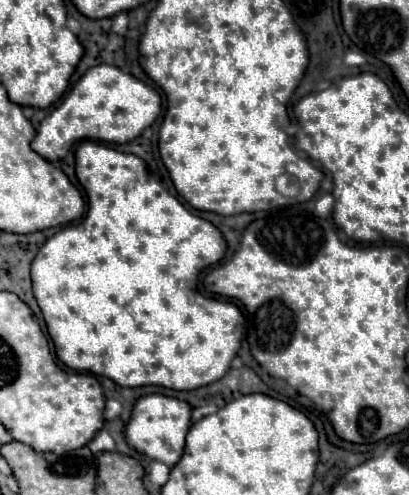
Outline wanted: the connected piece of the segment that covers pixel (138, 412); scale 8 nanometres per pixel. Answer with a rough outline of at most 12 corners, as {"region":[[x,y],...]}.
{"region":[[161,394],[133,406],[125,440],[175,466],[191,408]]}

